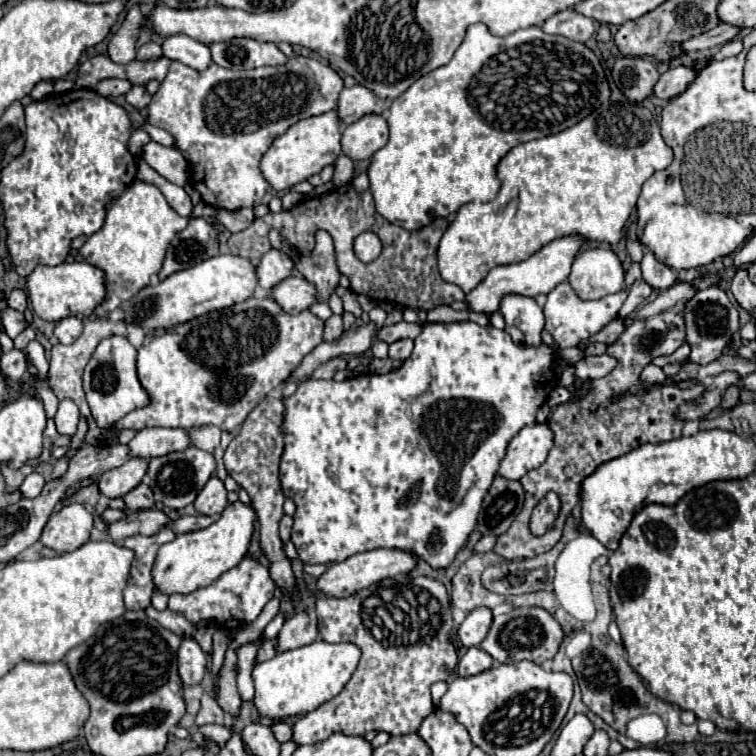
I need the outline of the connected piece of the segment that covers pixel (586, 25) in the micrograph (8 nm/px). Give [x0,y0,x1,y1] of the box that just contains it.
[541,9,595,43]

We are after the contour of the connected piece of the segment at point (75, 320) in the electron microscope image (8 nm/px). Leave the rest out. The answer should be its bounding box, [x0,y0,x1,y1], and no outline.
[55,317,83,345]

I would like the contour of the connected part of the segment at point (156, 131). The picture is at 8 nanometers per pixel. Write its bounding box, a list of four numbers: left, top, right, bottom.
[141,123,173,147]

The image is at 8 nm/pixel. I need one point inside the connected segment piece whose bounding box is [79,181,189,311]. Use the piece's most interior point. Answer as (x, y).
(130, 248)

